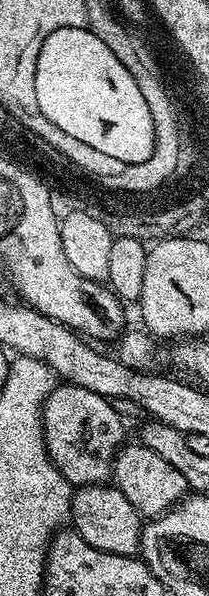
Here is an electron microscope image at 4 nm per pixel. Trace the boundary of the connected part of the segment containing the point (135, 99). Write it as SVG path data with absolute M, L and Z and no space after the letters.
M87 27L57 28L43 42L35 66L33 103L47 111L51 107L50 126L64 127L79 145L97 145L101 153L116 154L129 161L145 162L154 145L153 117L137 81L126 63L113 57L111 47L101 41Z

